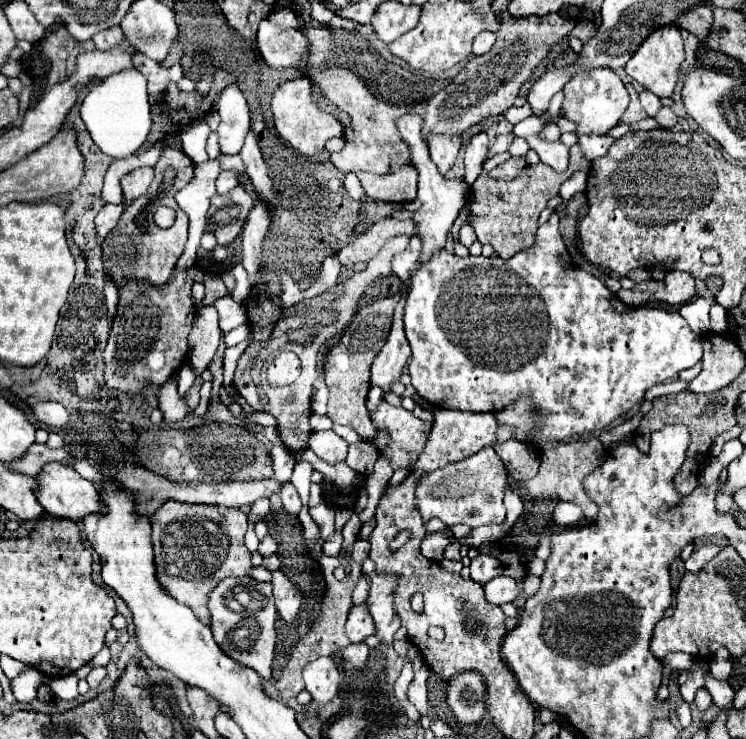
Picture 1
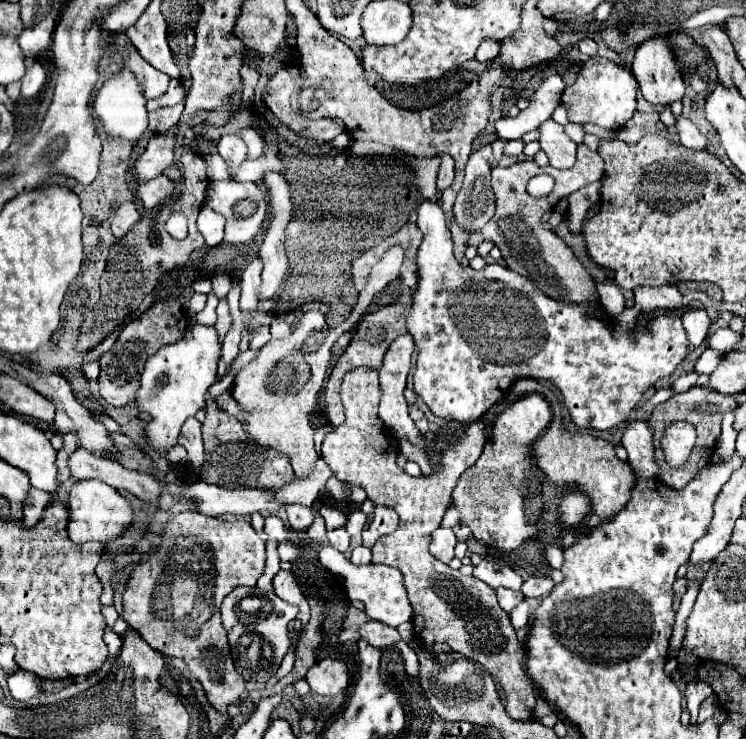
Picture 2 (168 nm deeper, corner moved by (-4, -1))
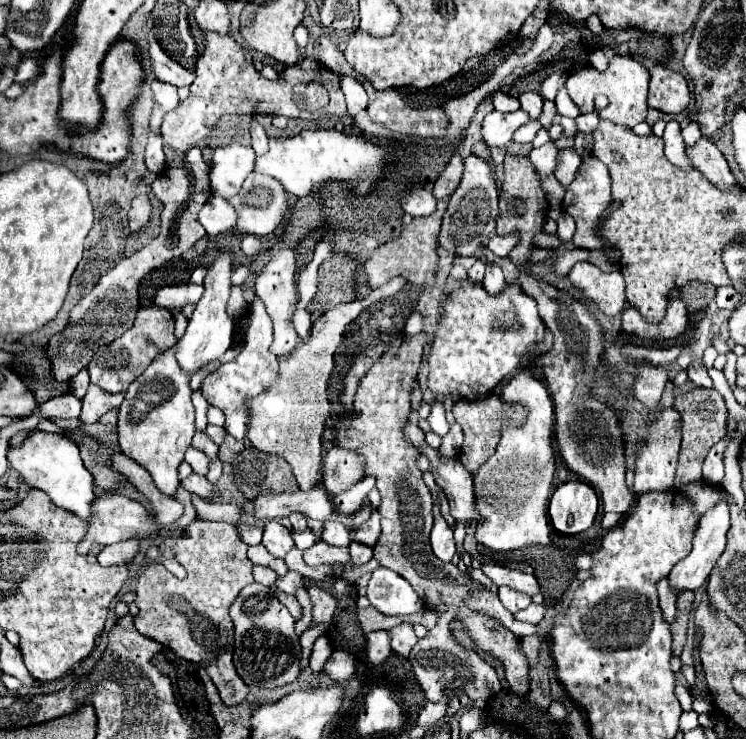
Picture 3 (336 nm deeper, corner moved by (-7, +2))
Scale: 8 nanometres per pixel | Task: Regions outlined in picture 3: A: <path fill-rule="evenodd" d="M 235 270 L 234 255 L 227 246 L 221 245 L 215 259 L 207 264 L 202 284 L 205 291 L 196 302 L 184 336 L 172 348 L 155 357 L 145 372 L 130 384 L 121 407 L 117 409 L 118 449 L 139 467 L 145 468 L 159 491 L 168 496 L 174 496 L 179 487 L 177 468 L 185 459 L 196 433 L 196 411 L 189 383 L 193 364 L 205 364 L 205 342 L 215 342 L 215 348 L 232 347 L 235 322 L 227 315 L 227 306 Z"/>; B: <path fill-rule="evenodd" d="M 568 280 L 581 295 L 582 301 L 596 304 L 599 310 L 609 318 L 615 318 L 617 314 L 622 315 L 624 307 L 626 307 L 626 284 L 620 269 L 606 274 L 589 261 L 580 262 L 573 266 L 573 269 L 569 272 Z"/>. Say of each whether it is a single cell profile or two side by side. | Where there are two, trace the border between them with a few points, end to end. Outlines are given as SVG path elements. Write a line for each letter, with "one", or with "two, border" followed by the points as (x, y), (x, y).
A: one
B: one

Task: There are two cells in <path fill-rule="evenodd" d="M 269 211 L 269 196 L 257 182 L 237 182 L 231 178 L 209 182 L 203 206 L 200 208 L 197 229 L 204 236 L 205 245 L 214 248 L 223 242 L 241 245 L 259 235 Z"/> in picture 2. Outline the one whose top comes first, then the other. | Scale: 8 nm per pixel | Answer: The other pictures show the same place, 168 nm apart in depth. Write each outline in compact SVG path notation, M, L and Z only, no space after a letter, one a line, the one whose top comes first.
M228 178L227 180L209 182L203 206L209 207L209 209L225 218L223 242L241 245L255 240L255 237L263 229L262 223L266 220L266 214L269 211L269 196L260 183L237 182Z
M209 207L200 208L197 229L204 236L205 245L214 248L223 243L225 235L225 218Z

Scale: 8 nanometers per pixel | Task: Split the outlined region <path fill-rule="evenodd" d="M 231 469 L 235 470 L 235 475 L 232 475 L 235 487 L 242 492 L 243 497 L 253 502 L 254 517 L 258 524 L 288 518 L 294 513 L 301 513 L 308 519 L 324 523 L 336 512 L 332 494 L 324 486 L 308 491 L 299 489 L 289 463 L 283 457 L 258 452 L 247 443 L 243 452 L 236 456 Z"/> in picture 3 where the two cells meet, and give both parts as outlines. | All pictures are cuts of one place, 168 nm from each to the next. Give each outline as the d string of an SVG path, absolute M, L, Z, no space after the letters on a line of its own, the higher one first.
M248 443L236 456L231 469L235 470L235 475L232 475L235 487L247 500L262 494L295 493L300 490L289 463L283 457L258 452Z
M324 486L308 491L300 489L295 493L262 494L252 502L258 524L288 518L294 513L301 513L308 519L324 523L336 512L332 494Z

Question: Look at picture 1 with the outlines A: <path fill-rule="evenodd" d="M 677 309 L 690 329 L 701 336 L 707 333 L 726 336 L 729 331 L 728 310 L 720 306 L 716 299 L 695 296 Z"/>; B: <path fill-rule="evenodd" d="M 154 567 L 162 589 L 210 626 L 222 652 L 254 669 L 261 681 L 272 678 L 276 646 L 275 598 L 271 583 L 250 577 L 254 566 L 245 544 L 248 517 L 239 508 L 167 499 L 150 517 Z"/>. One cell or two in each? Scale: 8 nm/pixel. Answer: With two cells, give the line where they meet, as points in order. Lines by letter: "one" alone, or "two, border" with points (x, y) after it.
A: two, border (715, 301), (710, 306), (708, 312), (708, 332)
B: two, border (249, 575), (225, 577), (212, 589), (207, 602), (211, 623)

